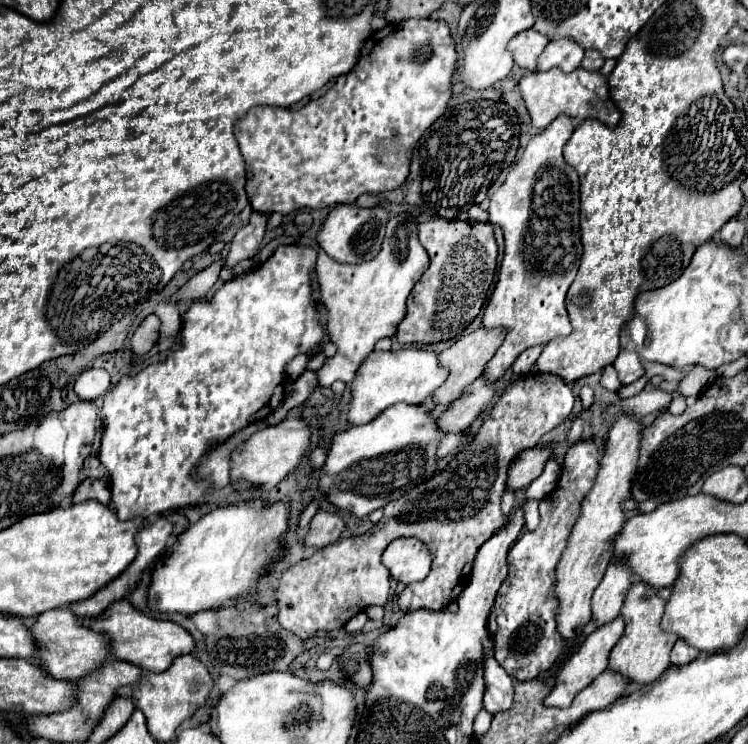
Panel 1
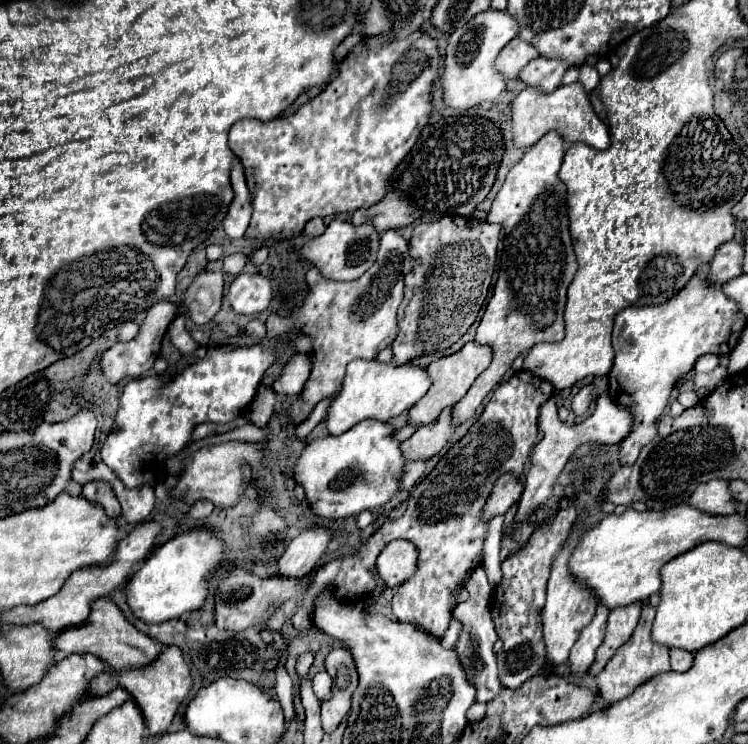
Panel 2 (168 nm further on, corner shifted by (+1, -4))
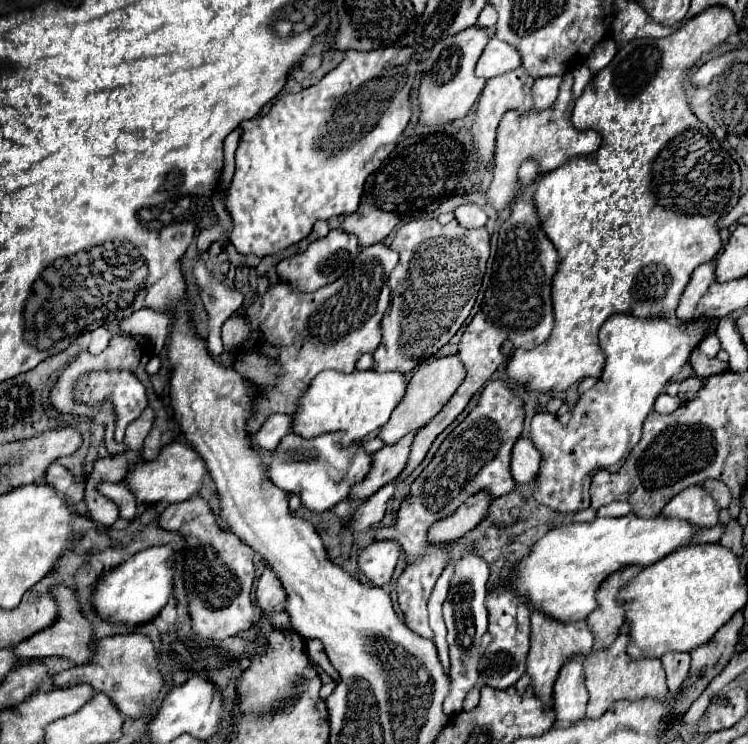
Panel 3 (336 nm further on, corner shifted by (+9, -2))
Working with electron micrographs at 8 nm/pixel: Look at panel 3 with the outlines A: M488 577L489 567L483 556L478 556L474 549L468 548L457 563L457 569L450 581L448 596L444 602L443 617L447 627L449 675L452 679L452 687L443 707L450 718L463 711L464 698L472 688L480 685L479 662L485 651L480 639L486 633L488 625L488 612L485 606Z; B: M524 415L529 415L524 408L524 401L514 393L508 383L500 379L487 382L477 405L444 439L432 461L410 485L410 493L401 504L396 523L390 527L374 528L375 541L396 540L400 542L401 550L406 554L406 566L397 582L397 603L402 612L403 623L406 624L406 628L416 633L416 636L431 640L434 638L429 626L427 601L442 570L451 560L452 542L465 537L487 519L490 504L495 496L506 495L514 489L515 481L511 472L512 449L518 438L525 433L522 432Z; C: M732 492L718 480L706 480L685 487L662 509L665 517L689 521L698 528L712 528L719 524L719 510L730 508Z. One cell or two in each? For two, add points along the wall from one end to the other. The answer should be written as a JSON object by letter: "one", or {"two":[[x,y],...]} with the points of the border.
{"A":"one","B":{"two":[[493,497],[483,488],[430,528],[428,537],[432,541],[451,542]]},"C":{"two":[[700,486],[703,486],[709,492],[719,509]]}}

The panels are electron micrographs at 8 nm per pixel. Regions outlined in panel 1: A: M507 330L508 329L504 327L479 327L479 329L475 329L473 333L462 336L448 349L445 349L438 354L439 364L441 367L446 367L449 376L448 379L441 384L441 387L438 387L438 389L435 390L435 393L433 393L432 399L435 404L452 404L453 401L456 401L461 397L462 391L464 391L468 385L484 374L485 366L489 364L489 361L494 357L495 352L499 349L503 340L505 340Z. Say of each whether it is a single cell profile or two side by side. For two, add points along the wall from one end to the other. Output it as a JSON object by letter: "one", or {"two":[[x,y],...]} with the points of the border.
{"A":"one"}

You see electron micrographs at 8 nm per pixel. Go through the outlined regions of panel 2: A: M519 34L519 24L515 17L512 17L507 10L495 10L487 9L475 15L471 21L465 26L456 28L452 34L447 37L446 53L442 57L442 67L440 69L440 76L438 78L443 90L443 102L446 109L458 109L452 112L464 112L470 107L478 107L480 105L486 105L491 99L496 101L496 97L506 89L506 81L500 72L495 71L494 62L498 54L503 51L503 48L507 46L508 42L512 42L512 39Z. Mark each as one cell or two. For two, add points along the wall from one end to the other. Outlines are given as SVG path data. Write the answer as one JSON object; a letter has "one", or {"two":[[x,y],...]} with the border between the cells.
{"A":"one"}

